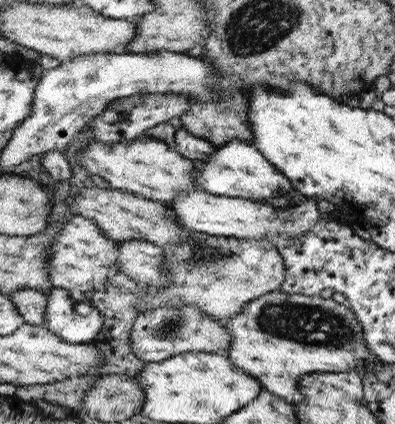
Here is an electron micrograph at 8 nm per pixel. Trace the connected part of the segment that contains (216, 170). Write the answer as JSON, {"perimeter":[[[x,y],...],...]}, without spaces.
{"perimeter":[[[231,139],[217,147],[207,159],[196,160],[193,178],[201,191],[259,202],[282,196],[293,188],[293,184],[255,146],[239,139]]]}

